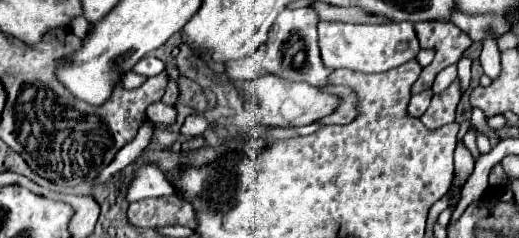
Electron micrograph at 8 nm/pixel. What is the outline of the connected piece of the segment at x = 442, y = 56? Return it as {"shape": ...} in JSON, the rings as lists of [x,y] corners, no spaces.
{"shape":[[[424,21],[424,23],[416,23],[414,29],[418,33],[420,47],[434,47],[436,49],[434,61],[422,69],[420,79],[412,87],[412,93],[420,93],[422,89],[432,87],[438,71],[442,71],[450,63],[458,63],[460,55],[464,53],[464,49],[470,47],[472,41],[466,33],[456,29],[454,23],[444,25],[444,21]]]}

